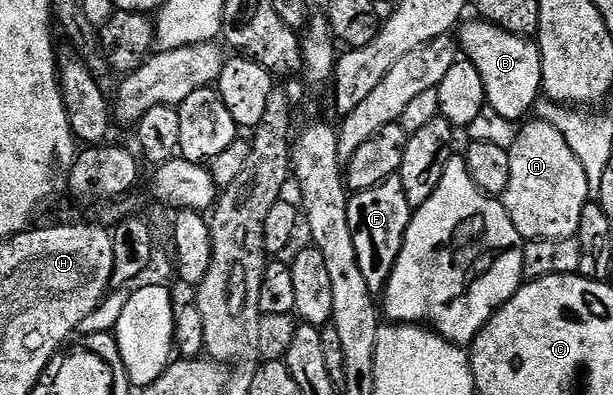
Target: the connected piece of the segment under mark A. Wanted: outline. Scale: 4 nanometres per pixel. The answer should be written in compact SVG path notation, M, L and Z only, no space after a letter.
M532 121L518 129L517 138L508 149L511 180L507 180L503 195L507 216L511 216L511 224L525 240L575 238L583 208L591 201L587 172L583 172L583 164L579 164L567 140L551 123Z

